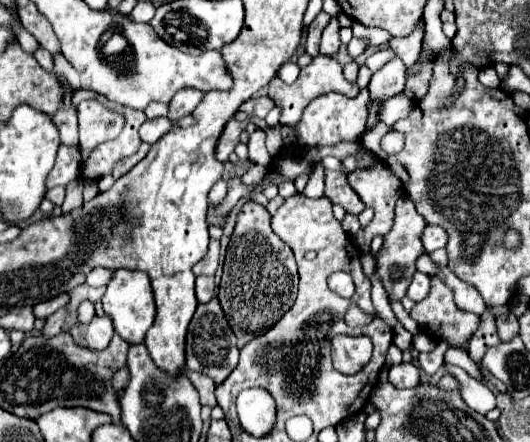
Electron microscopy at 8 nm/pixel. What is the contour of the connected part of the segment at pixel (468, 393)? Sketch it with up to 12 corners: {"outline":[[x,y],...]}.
{"outline":[[443,363],[461,383],[461,397],[477,411],[495,407],[493,391],[461,367]]}

